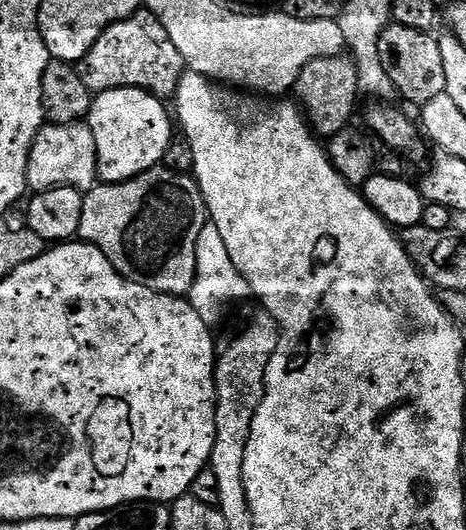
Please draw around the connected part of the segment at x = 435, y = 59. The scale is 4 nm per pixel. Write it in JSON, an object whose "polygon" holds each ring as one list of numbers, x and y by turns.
{"polygon":[[390,22,379,37,379,57,387,77,391,77,394,92,402,95,407,102,414,103,417,109,425,107,427,101,435,101,435,97,446,94,449,89,447,76,443,73,441,44,435,36,428,31,407,29,407,25]]}

